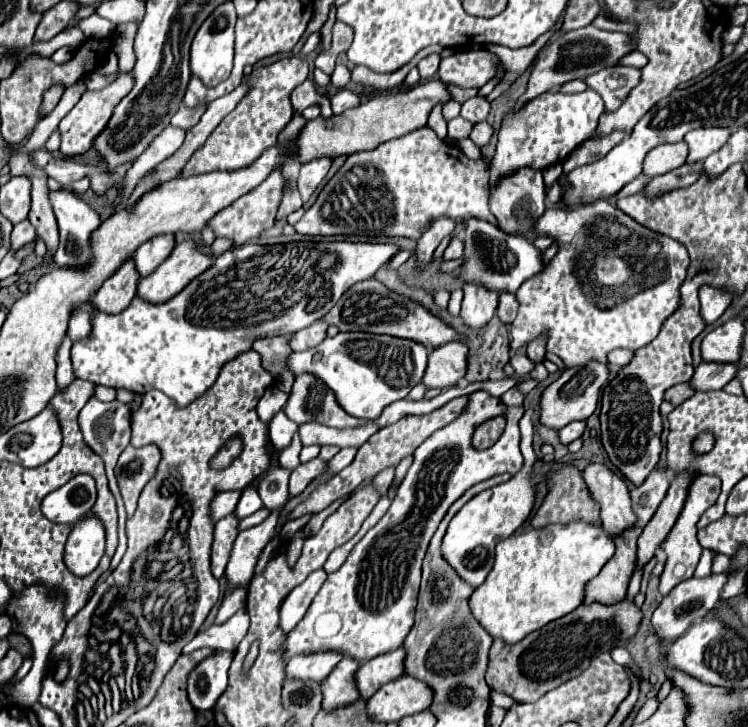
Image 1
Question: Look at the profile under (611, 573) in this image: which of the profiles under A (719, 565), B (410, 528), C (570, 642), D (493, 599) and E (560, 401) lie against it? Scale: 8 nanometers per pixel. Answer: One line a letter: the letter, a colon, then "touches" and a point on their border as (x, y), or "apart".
A: apart
B: apart
C: touches (604, 603)
D: touches (601, 569)
E: apart

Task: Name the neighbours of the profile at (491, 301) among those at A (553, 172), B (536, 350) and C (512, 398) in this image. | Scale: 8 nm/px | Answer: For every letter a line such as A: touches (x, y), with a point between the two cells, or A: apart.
A: apart
B: apart
C: apart

